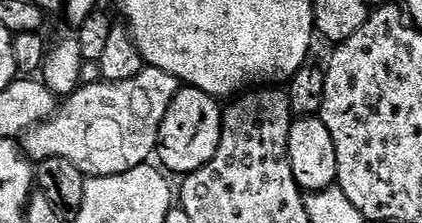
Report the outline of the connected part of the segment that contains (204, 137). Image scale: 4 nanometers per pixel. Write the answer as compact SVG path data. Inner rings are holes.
M183 86L176 93L172 105L168 105L168 113L160 129L160 142L156 155L157 158L162 158L161 166L167 172L175 171L178 177L185 177L193 171L199 171L204 164L212 161L212 157L216 157L222 140L223 126L223 104L213 95L196 87Z

